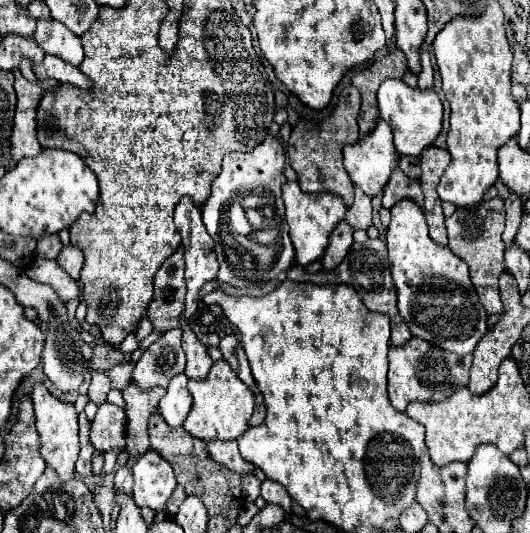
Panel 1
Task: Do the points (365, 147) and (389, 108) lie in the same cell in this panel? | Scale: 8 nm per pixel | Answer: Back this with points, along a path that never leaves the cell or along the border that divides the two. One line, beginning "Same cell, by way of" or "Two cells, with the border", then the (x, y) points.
Two cells, with the border (379, 119), (385, 120), (390, 125), (390, 128), (393, 132), (393, 143), (399, 155)

